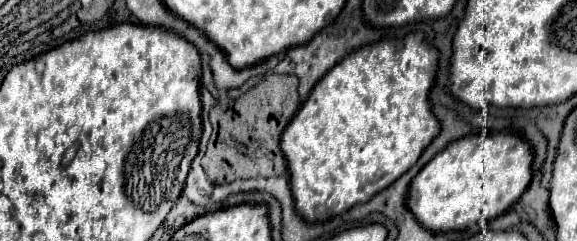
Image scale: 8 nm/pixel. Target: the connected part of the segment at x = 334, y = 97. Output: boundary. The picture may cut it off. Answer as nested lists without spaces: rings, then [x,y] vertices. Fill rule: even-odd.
[[[410,33],[406,35],[404,39],[382,39],[374,45],[364,45],[356,51],[352,51],[350,55],[346,55],[338,65],[334,65],[318,83],[316,87],[312,89],[308,101],[300,107],[300,111],[294,115],[294,119],[290,121],[290,125],[286,127],[284,135],[282,135],[282,151],[288,159],[288,171],[290,171],[290,187],[292,187],[292,195],[296,199],[296,213],[310,221],[310,223],[316,223],[316,221],[328,221],[330,217],[358,205],[358,203],[366,203],[370,201],[376,193],[384,191],[386,187],[390,187],[398,177],[402,177],[416,161],[418,157],[422,155],[424,147],[428,147],[428,143],[432,143],[432,139],[440,133],[440,121],[436,119],[432,107],[430,107],[430,101],[428,101],[428,93],[434,85],[434,79],[436,79],[436,71],[438,71],[438,49],[432,47],[430,43],[426,43],[424,39],[424,33]]]

